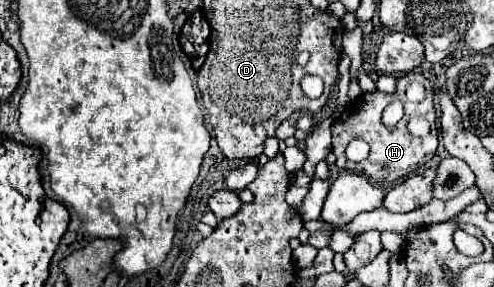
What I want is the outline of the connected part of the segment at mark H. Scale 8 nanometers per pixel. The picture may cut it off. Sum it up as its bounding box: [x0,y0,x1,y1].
[333,72,437,182]

